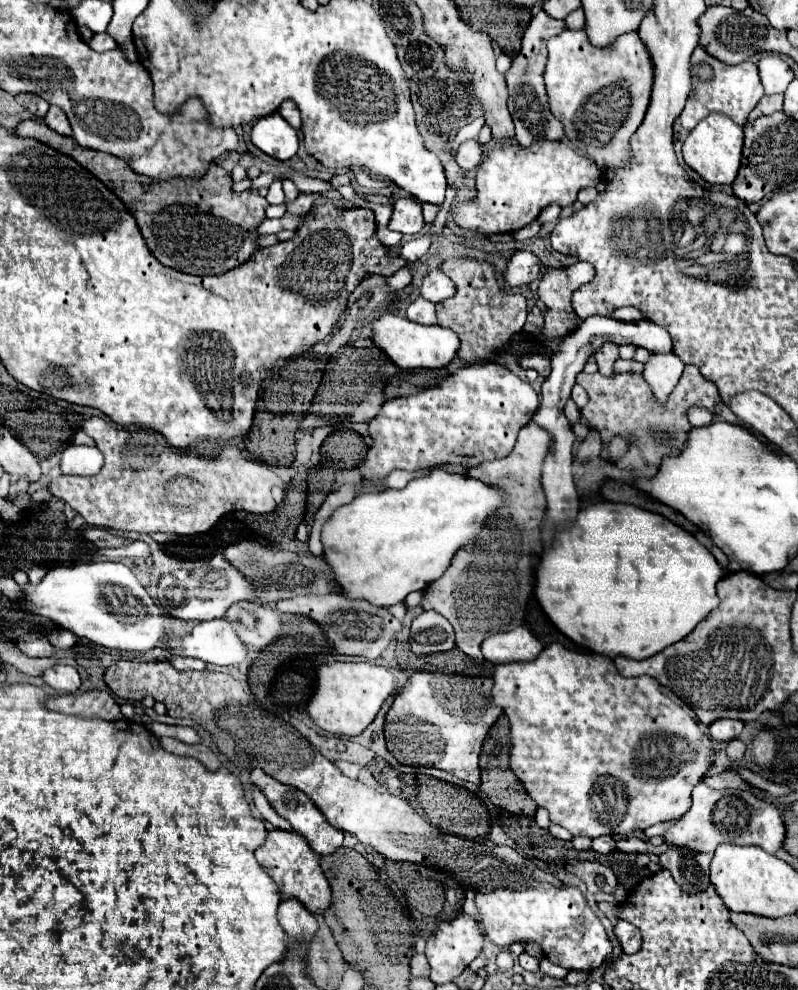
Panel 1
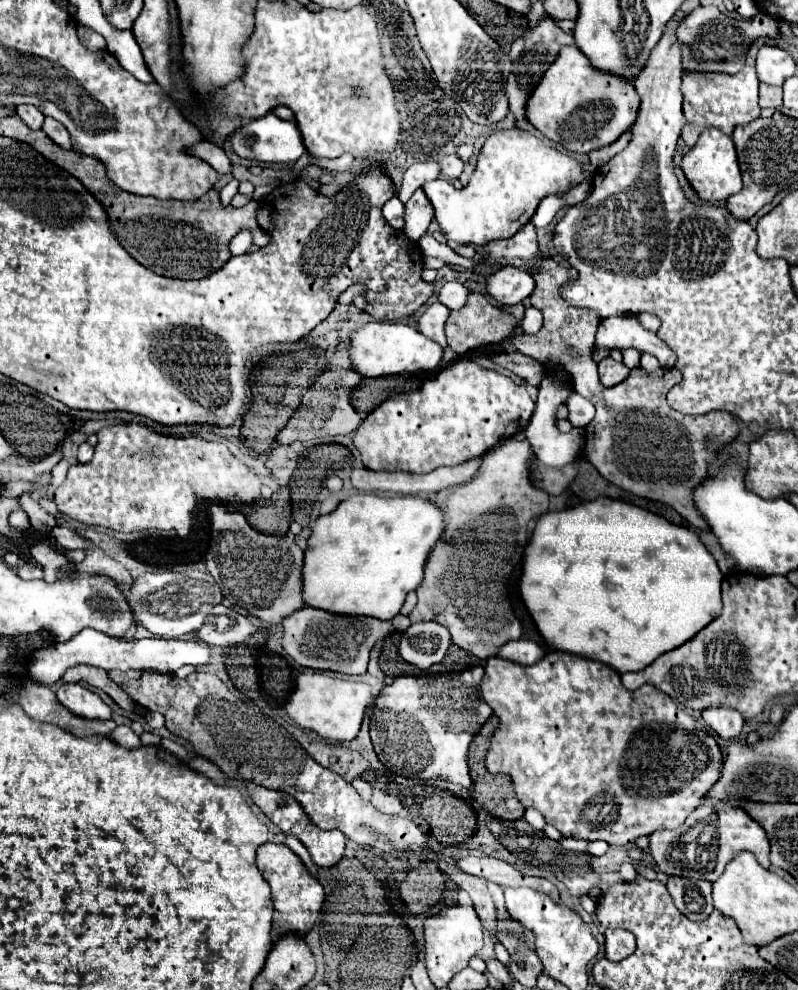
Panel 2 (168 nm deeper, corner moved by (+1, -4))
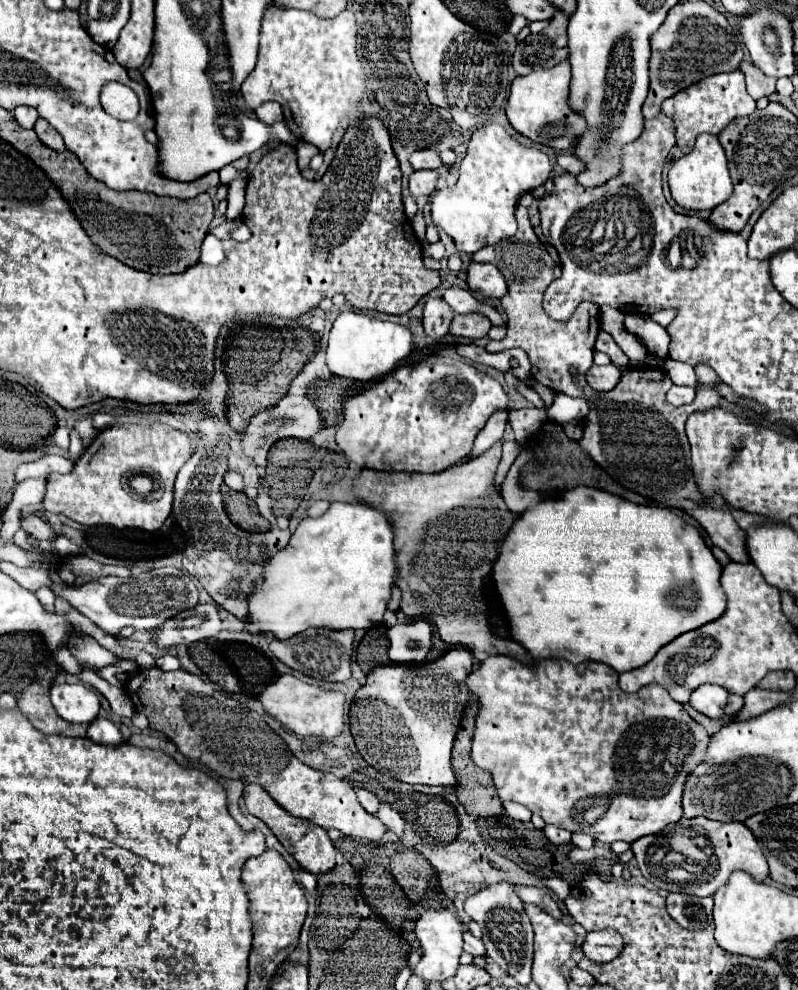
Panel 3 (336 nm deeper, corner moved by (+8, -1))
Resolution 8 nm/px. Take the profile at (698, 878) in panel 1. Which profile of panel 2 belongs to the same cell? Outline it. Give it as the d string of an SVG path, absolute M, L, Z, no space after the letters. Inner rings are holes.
M668 878L666 884L676 908L694 922L706 920L714 906L712 906L712 884L706 880L692 880L692 878Z

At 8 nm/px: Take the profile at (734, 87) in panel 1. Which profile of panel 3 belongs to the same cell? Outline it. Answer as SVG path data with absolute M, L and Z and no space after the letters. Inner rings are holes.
M741 69L731 71L731 73L719 73L719 75L709 75L691 87L675 93L673 97L663 101L663 111L673 117L675 121L675 131L677 131L677 145L683 153L689 153L695 145L695 139L699 133L713 133L719 135L733 119L737 117L747 117L751 115L755 107L755 99L749 97L745 89Z

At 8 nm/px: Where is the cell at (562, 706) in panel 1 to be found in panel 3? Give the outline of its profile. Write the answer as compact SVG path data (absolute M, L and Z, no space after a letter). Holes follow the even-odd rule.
M495 655L495 657L487 657L479 667L475 667L465 681L467 687L479 697L479 715L477 715L477 727L475 727L475 735L473 735L471 759L475 761L477 767L481 767L493 775L497 795L503 801L515 801L515 803L525 805L531 813L539 815L545 823L557 825L571 833L587 833L603 845L611 845L613 841L633 843L635 839L639 839L643 835L663 831L669 823L677 823L683 817L681 793L683 793L685 781L687 781L689 773L697 767L701 757L705 757L705 749L709 745L707 729L701 723L697 723L677 701L673 701L661 685L653 683L653 685L641 687L635 693L625 693L625 691L621 691L617 677L619 677L619 673L615 669L611 669L605 663L597 663L597 661L583 661L581 665L575 667L573 663L569 663L565 659L561 659L561 661L541 659L533 665L527 665L513 657Z

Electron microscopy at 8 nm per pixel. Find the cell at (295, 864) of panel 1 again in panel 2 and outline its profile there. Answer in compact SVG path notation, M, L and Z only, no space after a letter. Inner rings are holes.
M264 844L256 852L256 864L262 872L264 880L272 888L274 900L274 926L272 926L272 942L280 940L284 934L306 936L320 914L324 902L324 888L320 882L308 874L306 866L286 844Z

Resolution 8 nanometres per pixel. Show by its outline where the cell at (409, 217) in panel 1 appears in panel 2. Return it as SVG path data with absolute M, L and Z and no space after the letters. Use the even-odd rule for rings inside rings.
M418 188L406 204L406 228L404 228L404 232L408 234L410 240L418 240L428 230L432 218L434 218L434 208L432 208L430 200L426 198L424 190Z

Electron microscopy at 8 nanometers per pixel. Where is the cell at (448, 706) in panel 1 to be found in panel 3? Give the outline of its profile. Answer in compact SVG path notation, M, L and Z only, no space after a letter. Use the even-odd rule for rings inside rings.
M463 647L451 649L447 655L443 655L433 663L375 667L367 675L367 683L355 693L355 701L349 713L351 733L355 737L361 757L377 771L405 783L455 787L457 777L451 767L451 749L467 701L473 695L465 685L465 679L471 673L471 669L473 669L473 655Z

